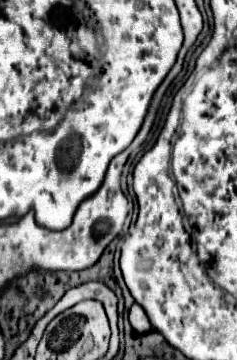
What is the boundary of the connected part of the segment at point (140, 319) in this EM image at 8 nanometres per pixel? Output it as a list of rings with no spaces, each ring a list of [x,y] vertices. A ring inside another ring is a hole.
[[[134,303],[132,307],[130,307],[130,325],[134,327],[134,331],[138,331],[138,333],[148,333],[148,331],[152,331],[152,325],[150,325],[150,321],[148,321],[148,315],[144,313],[144,309],[138,305],[138,303]]]

